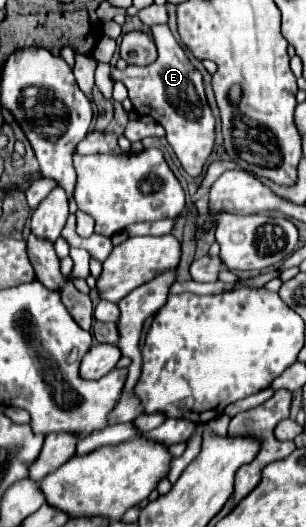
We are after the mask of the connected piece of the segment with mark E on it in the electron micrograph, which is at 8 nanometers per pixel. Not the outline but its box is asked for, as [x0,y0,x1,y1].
[112,23,216,177]

